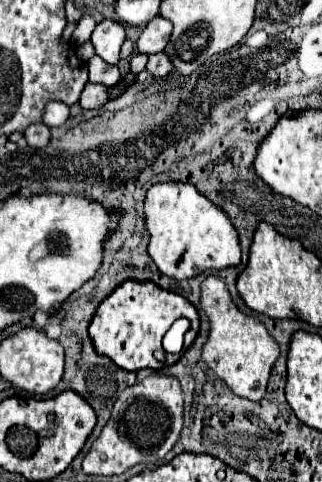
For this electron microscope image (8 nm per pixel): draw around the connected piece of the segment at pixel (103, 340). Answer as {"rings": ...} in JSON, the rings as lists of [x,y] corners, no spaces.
{"rings":[[[127,279],[107,295],[97,307],[89,325],[89,337],[99,355],[107,355],[117,367],[125,371],[139,369],[163,369],[173,365],[179,355],[171,355],[163,349],[161,339],[179,317],[187,317],[191,327],[199,327],[195,307],[181,295],[157,287],[153,281]]]}

